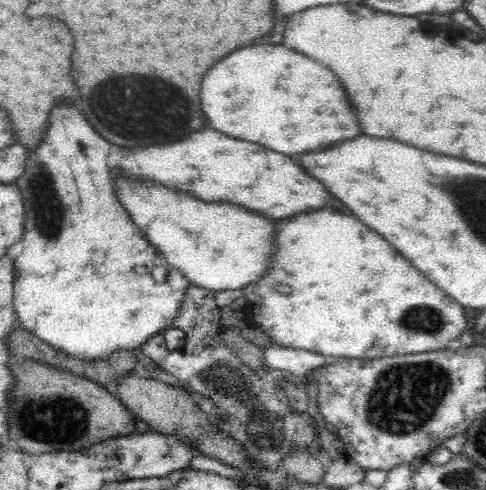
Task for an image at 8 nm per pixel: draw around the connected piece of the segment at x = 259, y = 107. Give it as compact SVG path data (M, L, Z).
M282 44L246 46L228 54L224 60L216 62L202 78L200 98L202 112L214 130L236 140L262 144L280 154L314 152L330 146L332 142L340 142L360 134L338 78L322 64Z

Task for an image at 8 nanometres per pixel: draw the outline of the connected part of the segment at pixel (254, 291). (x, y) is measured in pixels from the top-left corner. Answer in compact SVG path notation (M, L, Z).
M314 210L314 212L306 212L306 214L298 214L288 218L286 222L276 226L276 236L274 236L274 250L272 253L272 266L270 270L263 274L254 284L246 286L242 289L244 298L248 300L248 310L246 310L246 318L252 316L256 327L262 328L271 338L271 344L282 348L294 348L298 350L307 350L321 354L329 360L338 358L382 358L382 356L396 356L396 354L418 354L418 352L434 352L446 349L446 344L450 340L460 338L464 328L466 328L466 316L464 316L464 307L456 304L455 300L450 300L450 296L446 298L446 294L436 288L432 282L428 282L422 274L418 274L418 270L406 262L406 258L400 256L400 252L396 248L392 248L378 232L366 228L366 224L362 224L358 218L354 216L344 216L340 212L332 212L332 210Z

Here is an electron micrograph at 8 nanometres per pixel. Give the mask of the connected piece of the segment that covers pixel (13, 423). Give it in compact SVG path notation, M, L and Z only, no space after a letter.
M31 358L23 360L11 359L7 367L13 376L13 387L7 395L8 438L6 442L14 447L39 456L47 452L82 451L90 448L94 443L129 435L135 432L134 416L124 406L112 389L99 385L96 381L76 376L68 370L56 369L42 361Z

